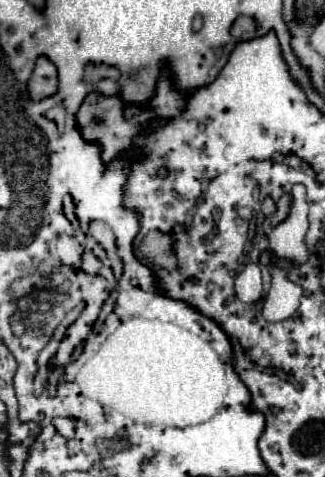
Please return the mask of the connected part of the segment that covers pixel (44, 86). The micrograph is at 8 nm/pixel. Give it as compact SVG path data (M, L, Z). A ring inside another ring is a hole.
M45 57L37 59L33 75L27 81L27 91L33 101L51 97L57 91L57 71L49 59L45 59Z

